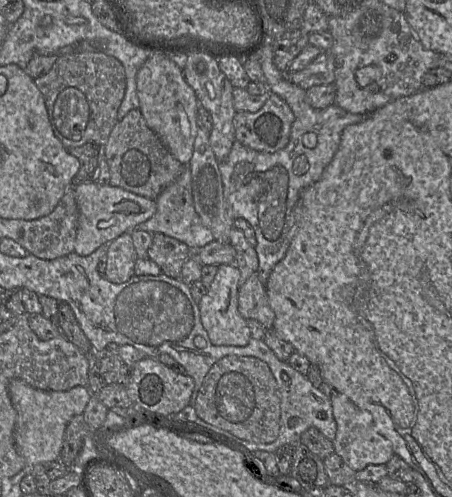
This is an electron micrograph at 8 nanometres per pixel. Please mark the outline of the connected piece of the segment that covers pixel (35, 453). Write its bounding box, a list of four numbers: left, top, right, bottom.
[9,379,92,465]

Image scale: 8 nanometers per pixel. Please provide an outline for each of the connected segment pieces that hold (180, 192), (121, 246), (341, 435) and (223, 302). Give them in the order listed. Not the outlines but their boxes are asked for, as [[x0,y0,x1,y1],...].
[[134,166,214,251],[104,232,136,284],[331,389,394,471],[199,264,251,347]]

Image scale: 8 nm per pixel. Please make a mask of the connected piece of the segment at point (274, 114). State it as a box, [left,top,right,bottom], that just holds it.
[235,93,294,153]

